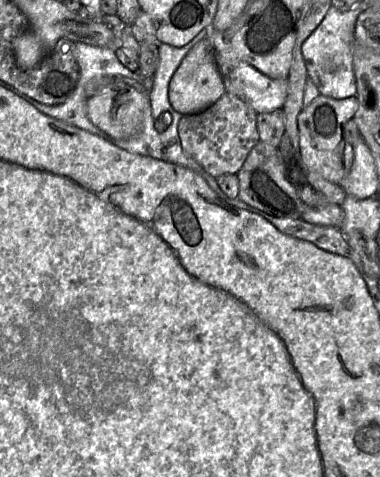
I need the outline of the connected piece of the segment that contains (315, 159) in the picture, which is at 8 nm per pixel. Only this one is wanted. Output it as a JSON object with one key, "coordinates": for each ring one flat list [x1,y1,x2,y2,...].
{"coordinates":[[320,95,297,118,299,147,302,161,323,179,339,185,348,175,353,165,354,151,352,144,344,137,345,123,354,118,358,109,356,97,334,99]]}

